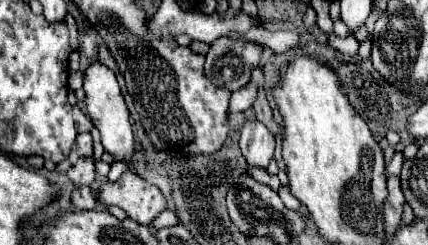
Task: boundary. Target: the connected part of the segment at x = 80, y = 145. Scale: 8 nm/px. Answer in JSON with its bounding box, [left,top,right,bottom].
[68,134,92,164]

